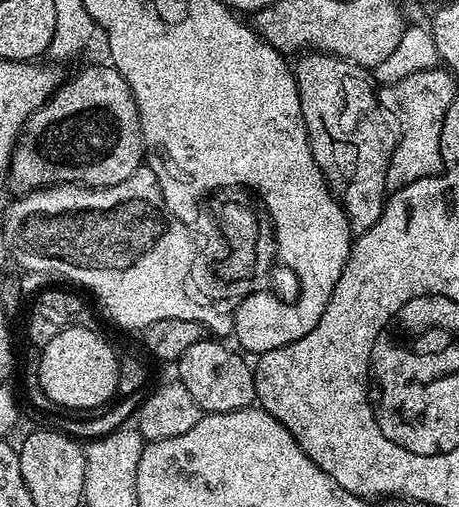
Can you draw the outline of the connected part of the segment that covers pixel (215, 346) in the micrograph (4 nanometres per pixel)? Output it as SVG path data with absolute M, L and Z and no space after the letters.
M204 337L200 343L188 347L176 363L178 380L205 414L251 408L257 400L253 366L241 352L224 345L219 340Z

